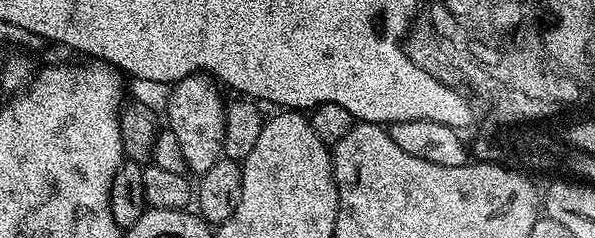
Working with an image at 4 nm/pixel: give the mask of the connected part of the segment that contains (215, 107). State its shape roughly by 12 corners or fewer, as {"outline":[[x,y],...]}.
{"outline":[[200,71],[172,82],[168,132],[186,170],[223,157],[226,98]]}

